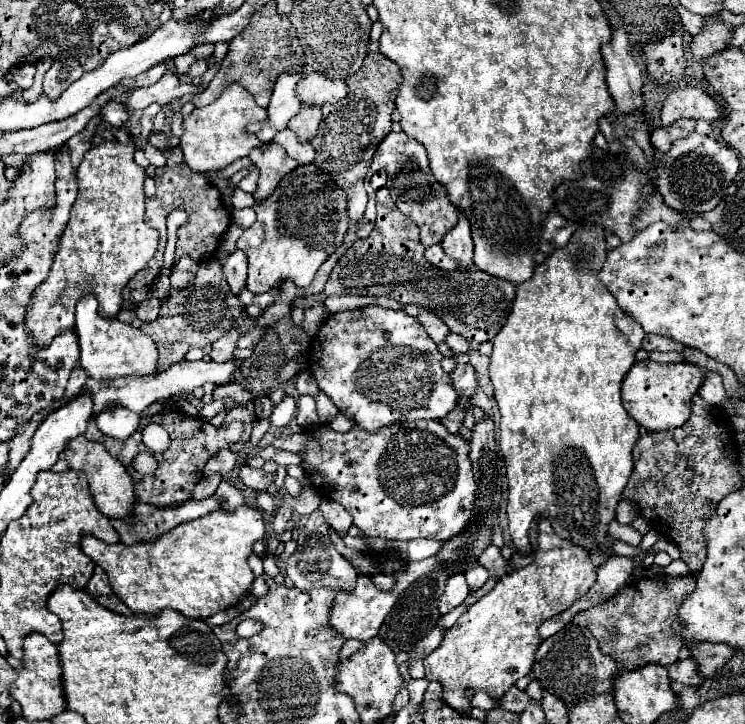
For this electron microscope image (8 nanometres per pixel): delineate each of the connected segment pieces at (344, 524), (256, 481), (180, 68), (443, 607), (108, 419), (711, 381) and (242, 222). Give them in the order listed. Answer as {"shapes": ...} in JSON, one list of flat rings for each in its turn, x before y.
{"shapes":[[[324,500,318,510,336,532,348,532,348,528,352,526,352,516,344,510,344,506,334,500]],[[242,464,238,468,238,478,242,480,244,486,256,490,256,492,264,492,268,490,268,486,274,482,274,476,264,472,262,468,250,468,248,464]],[[190,50,188,54,182,54,180,58,174,58,174,66,176,66,176,72,178,74,184,74,188,68,190,68,190,64,196,60,196,54,194,54,194,50]],[[452,574,446,582,446,590,438,600,438,610,440,614,448,614,452,608,456,608,464,598,468,596,470,588,466,584,466,578,462,574]],[[106,406,96,416,98,428,106,436,120,438,120,440,130,438,138,430,138,422,140,422,140,416,136,412,132,412,132,410,124,410,122,406]],[[708,372,698,394,710,404,720,404,726,398,726,390,722,386,722,376,716,372]],[[242,208,242,210,232,210,232,218,234,218,234,224,248,228,256,220,256,214,252,208]]]}

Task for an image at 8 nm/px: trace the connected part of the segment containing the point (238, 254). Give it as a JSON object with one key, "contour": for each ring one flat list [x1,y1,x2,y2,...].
{"contour":[[234,250,224,262,224,276,234,294,238,294,246,286,246,254,242,250]]}

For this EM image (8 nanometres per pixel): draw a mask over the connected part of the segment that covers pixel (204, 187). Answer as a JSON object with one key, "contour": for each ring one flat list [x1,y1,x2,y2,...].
{"contour":[[168,148,164,154,168,160,162,168,156,168,156,176,154,176,156,196,146,200,146,222,160,232,160,244,158,244,154,258,146,264,146,268,140,270,128,282,128,288,148,288,148,286,152,286,152,280,158,276,158,272,162,268,162,254,164,254,164,244,166,244,166,216,174,208,184,208,188,212,188,222,178,230,178,246,176,246,178,258,182,254,188,254,190,258,194,258,194,262,204,262,204,260,212,258,222,234,230,226,230,216,220,198,220,192,216,186,210,184,206,174,188,170,188,164,184,162,180,148]]}

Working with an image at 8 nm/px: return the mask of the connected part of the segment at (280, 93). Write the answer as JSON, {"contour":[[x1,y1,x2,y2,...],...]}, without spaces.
{"contour":[[302,72,298,74,282,74,276,80,270,106,268,106,268,118,262,122,250,122,248,134,256,134,260,142,270,142,276,132,284,130,288,126,288,120,298,114,302,108,302,102,296,98,296,82,302,78]]}

